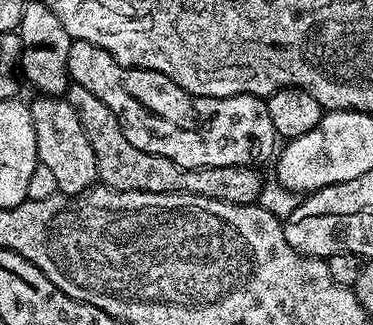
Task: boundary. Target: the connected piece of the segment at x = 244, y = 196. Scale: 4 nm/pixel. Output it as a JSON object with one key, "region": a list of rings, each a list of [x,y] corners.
{"region":[[[70,82],[68,91],[64,94],[69,104],[79,113],[79,125],[83,125],[83,133],[87,133],[87,141],[91,141],[91,150],[95,153],[98,180],[106,183],[113,191],[141,191],[145,195],[198,195],[208,199],[218,199],[224,203],[234,203],[240,207],[253,205],[261,198],[263,180],[256,166],[252,167],[184,167],[175,165],[167,157],[159,157],[155,153],[143,153],[143,149],[135,149],[127,137],[123,137],[123,129],[95,97],[83,85]]]}

